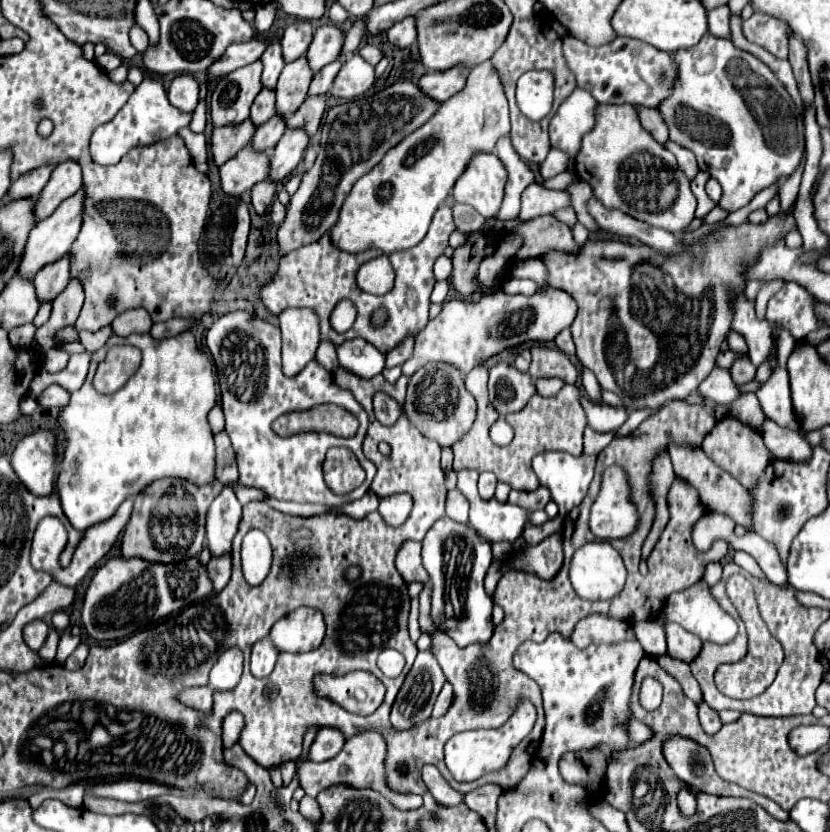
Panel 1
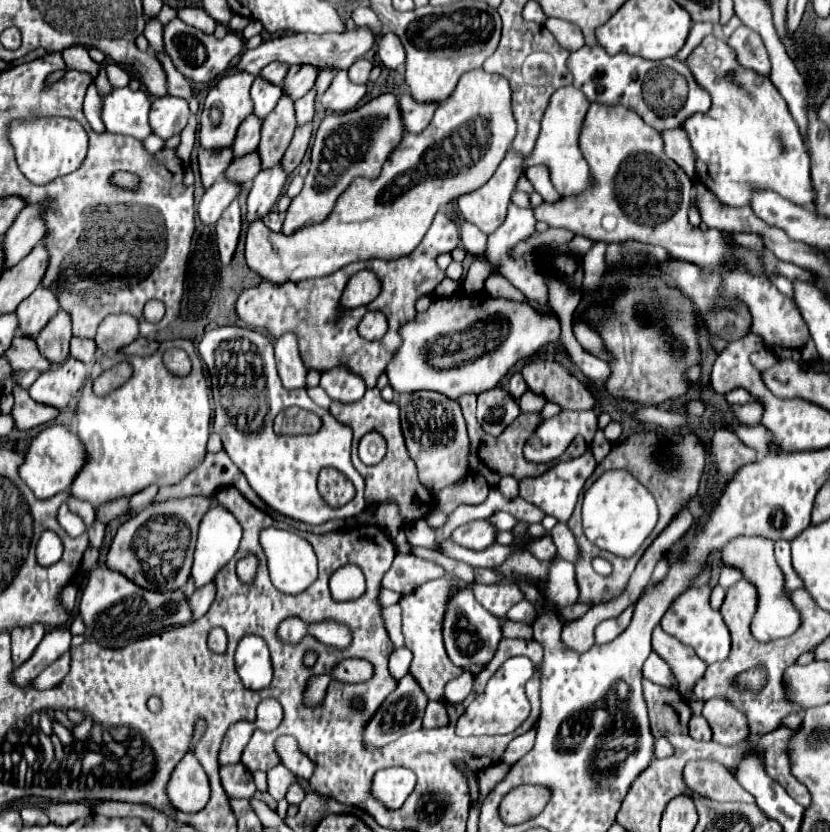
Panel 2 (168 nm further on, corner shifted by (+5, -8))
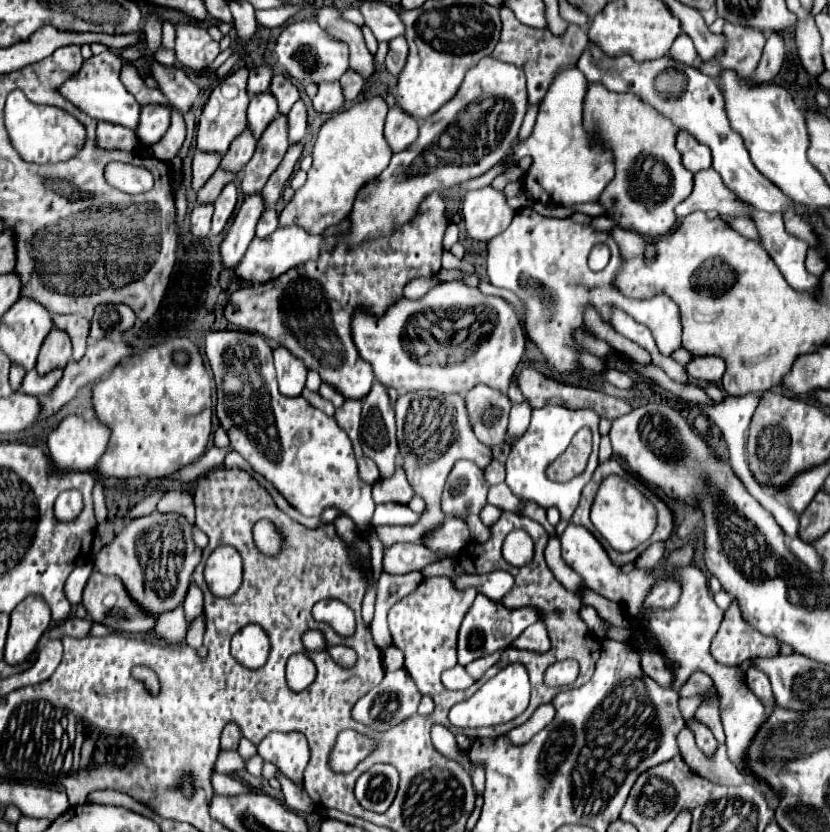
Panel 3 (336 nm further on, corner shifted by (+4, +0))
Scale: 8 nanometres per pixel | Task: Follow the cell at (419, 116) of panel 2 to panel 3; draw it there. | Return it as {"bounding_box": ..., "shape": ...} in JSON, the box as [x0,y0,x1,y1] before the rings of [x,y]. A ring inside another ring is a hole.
{"bounding_box":[384,105,420,153],"shape":[[[398,105],[390,107],[388,117],[386,117],[384,135],[386,135],[392,151],[398,153],[398,151],[406,149],[412,141],[416,141],[418,127],[420,127],[418,121],[414,121],[414,117],[406,117],[406,113],[402,113],[402,109],[398,109]]]}

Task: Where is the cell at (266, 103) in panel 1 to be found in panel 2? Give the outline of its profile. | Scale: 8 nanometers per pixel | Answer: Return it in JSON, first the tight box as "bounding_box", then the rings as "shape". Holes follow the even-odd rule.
{"bounding_box":[233,115,261,157],"shape":[[[249,115],[237,129],[237,137],[233,141],[233,157],[243,157],[245,153],[253,153],[259,145],[259,131],[261,131],[261,121]]]}

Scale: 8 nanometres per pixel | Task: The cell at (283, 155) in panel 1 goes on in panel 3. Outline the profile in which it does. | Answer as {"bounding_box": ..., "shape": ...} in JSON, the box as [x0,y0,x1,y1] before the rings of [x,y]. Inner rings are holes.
{"bounding_box":[220,193,264,269],"shape":[[[262,193],[258,197],[246,197],[232,227],[228,229],[224,241],[220,243],[222,263],[226,269],[234,269],[240,259],[244,257],[250,241],[254,239],[254,229],[258,223],[258,217],[264,213],[264,197]]]}

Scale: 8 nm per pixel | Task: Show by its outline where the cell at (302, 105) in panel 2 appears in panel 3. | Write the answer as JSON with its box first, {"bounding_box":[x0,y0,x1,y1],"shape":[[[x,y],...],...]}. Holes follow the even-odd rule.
{"bounding_box":[288,101,308,143],"shape":[[[296,101],[288,113],[288,123],[290,123],[290,143],[298,143],[304,139],[306,127],[308,127],[308,113],[304,101]]]}

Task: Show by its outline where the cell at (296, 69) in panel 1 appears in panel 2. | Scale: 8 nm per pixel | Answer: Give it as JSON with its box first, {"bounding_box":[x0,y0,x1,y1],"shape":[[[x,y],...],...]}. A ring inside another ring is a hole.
{"bounding_box":[257,97,295,169],"shape":[[[281,97],[277,109],[265,117],[261,127],[261,143],[257,147],[257,155],[261,159],[261,169],[271,169],[281,163],[291,137],[295,131],[295,117],[293,117],[293,101],[289,97]]]}

